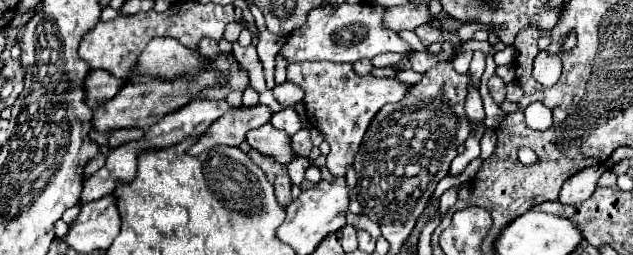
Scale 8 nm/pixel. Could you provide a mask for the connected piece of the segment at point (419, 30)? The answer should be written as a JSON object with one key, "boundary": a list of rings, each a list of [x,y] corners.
{"boundary":[[[422,25],[422,27],[416,27],[416,35],[420,37],[420,41],[428,47],[428,45],[432,45],[434,41],[444,41],[442,39],[442,35],[440,35],[440,31],[438,29],[434,29],[434,27],[430,27],[430,25]]]}

